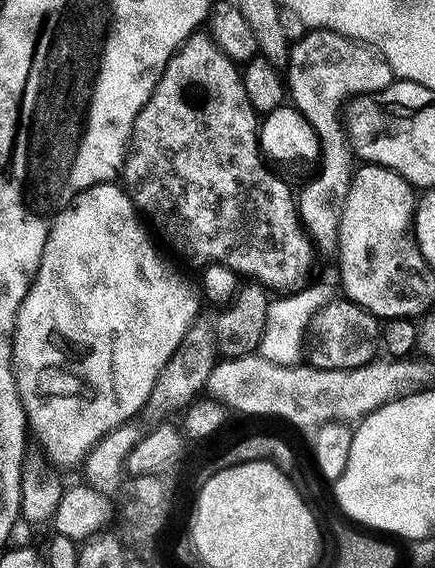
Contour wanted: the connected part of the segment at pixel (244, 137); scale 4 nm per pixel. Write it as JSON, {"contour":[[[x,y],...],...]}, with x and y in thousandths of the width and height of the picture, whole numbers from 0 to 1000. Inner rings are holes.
{"contour":[[[457,51],[444,62],[434,62],[428,70],[409,81],[409,88],[382,111],[372,132],[363,137],[361,150],[349,157],[340,178],[322,192],[322,199],[310,206],[308,218],[299,229],[299,248],[290,254],[290,278],[280,282],[280,299],[276,303],[276,322],[310,366],[340,387],[343,398],[359,408],[361,419],[384,428],[405,447],[418,456],[430,456],[437,463],[471,467],[478,463],[503,463],[517,470],[529,470],[547,488],[563,488],[568,493],[589,496],[609,505],[621,516],[674,516],[706,504],[713,489],[713,475],[722,470],[722,449],[726,437],[703,410],[694,387],[685,382],[685,361],[678,338],[667,338],[667,329],[616,292],[607,278],[602,261],[593,255],[593,225],[598,222],[598,204],[579,192],[570,178],[570,164],[561,164],[556,148],[556,127],[549,113],[531,107],[513,90],[492,77],[471,53]]]}

